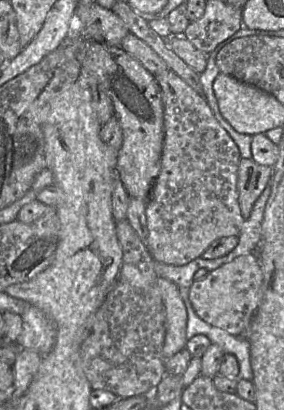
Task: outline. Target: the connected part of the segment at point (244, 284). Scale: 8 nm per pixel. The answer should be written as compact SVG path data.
M257 254L235 258L189 287L188 298L196 313L206 323L234 336L242 336L249 330L251 321L260 306L263 274Z

